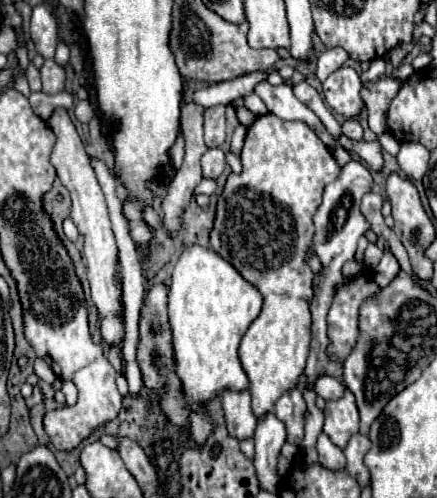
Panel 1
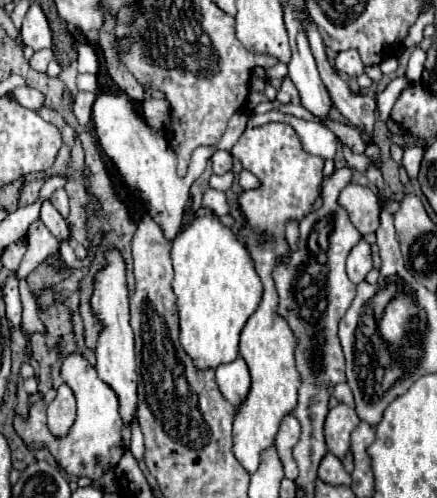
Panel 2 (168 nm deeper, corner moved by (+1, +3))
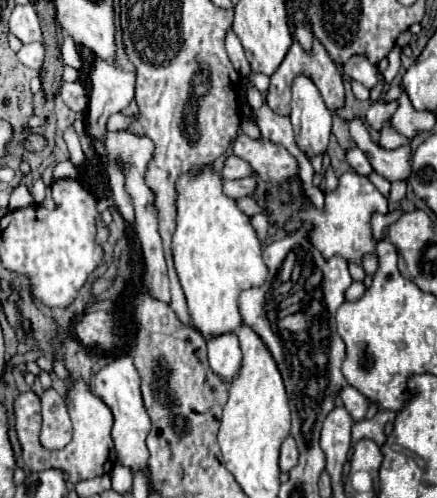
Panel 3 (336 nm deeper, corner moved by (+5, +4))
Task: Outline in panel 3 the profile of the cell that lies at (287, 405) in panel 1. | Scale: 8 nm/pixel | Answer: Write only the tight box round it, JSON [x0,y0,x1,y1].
[279,435,297,473]

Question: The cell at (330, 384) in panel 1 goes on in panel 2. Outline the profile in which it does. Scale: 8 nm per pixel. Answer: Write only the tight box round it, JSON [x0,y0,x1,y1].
[333,382,355,406]

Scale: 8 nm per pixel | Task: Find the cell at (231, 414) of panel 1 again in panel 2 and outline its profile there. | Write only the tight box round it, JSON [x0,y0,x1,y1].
[215,356,251,406]

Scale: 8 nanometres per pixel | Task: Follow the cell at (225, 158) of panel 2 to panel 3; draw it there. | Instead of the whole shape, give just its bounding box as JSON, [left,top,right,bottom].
[221,155,253,179]

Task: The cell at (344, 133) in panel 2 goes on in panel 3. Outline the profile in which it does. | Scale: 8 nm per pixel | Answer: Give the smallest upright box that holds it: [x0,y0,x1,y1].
[345,147,373,175]

